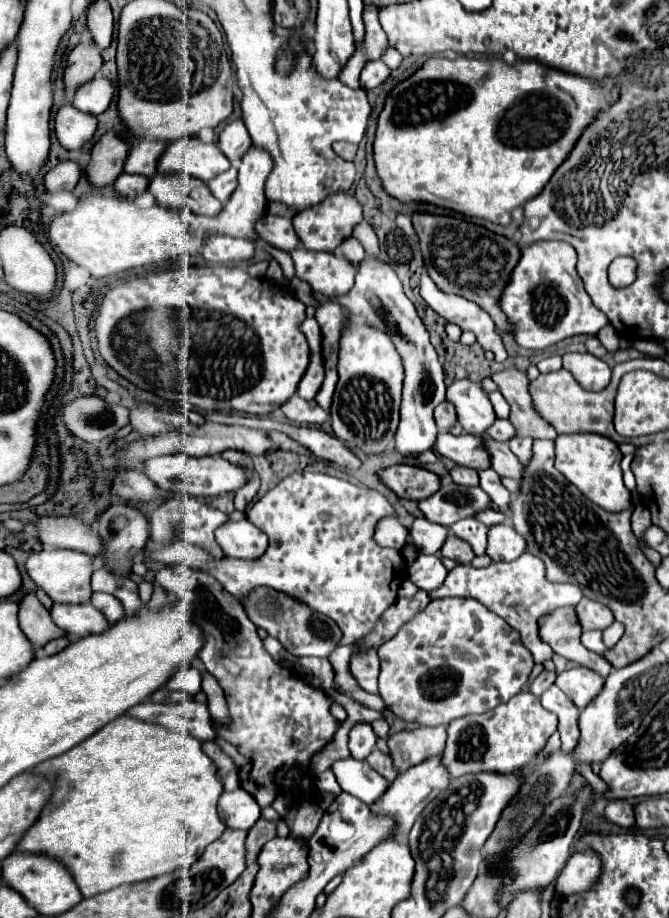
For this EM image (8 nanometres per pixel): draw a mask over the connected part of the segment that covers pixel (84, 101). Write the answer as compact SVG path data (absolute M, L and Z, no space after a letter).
M95 77L93 81L81 85L75 91L73 97L73 107L81 109L83 113L91 115L101 115L113 99L113 85L105 77Z

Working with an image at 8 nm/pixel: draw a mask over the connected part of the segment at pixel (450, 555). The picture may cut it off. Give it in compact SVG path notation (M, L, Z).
M449 533L447 541L443 543L441 551L439 551L441 557L447 557L447 559L455 559L459 563L471 563L471 559L475 557L471 545L467 545L463 539L455 537L453 533Z

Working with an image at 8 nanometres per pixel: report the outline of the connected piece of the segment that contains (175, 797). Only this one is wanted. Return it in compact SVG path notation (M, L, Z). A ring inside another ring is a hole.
M121 715L121 717L113 719L111 723L101 727L97 733L93 733L89 739L75 745L67 753L63 753L63 755L59 755L55 759L47 759L43 763L39 763L33 769L33 773L45 775L45 777L49 777L53 781L53 795L49 797L47 805L43 807L43 817L39 817L35 821L35 825L29 827L29 831L17 843L15 851L19 851L19 853L45 853L47 857L57 859L61 865L65 865L69 869L69 873L73 875L73 879L75 879L75 883L77 883L83 897L93 897L97 893L109 891L109 889L113 889L117 885L123 885L123 883L153 879L153 877L171 873L177 867L191 867L193 861L201 857L205 847L211 841L219 839L219 835L225 831L225 825L219 821L219 815L217 815L217 799L223 793L223 785L221 785L221 781L217 777L217 769L211 763L211 759L205 757L205 753L201 753L201 741L197 741L191 735L171 733L171 731L159 727L159 725L135 721L135 719L127 717L127 715Z

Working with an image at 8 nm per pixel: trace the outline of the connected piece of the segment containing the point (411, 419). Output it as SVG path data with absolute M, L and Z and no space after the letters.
M367 257L363 265L359 265L355 287L351 289L351 293L335 301L339 301L351 315L357 313L369 327L377 327L391 337L405 369L401 423L395 435L395 449L403 457L417 459L419 453L429 451L435 445L437 425L435 425L433 409L445 401L445 381L443 381L445 375L437 361L437 353L429 341L429 333L415 311L415 305L403 293L401 281L395 275L395 271L387 263L377 261L373 257Z

